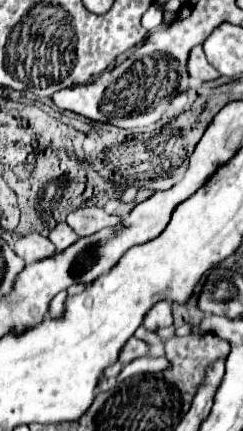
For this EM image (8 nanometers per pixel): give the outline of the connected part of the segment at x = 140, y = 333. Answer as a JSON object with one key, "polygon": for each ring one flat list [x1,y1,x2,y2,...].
{"polygon":[[141,325,134,334,136,337,141,338,151,345,150,354,154,357,161,357,165,355,164,342,155,333,150,332]]}

